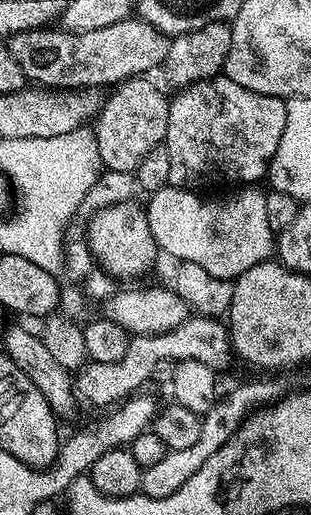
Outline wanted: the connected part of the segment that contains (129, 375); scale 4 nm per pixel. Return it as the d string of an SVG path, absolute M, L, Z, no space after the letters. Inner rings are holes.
M190 316L183 324L162 334L139 334L125 343L125 354L117 362L94 362L81 367L75 374L75 393L82 403L109 406L134 395L139 386L153 374L153 366L160 362L176 364L183 360L199 360L207 368L221 372L231 358L229 327L213 316ZM197 317L197 318L196 318ZM113 402L113 403L112 403Z

